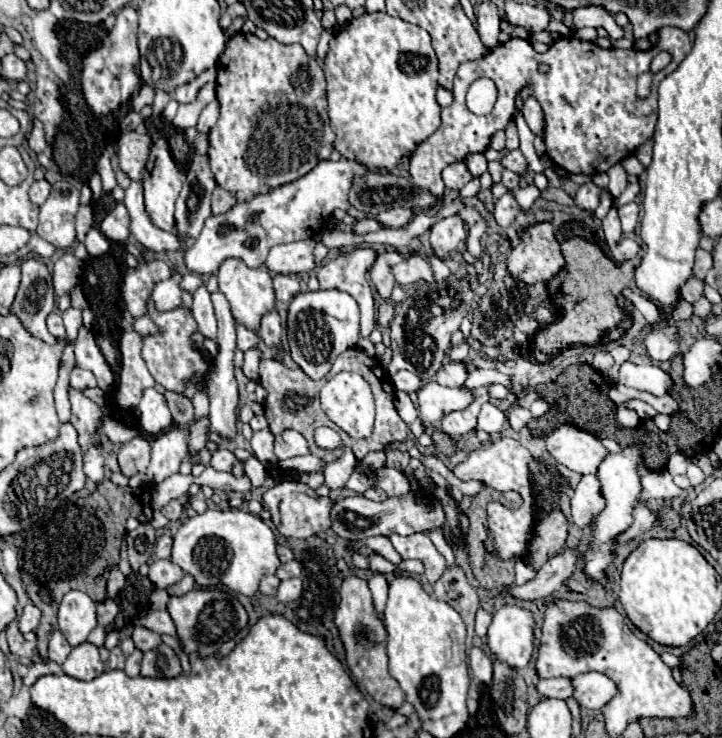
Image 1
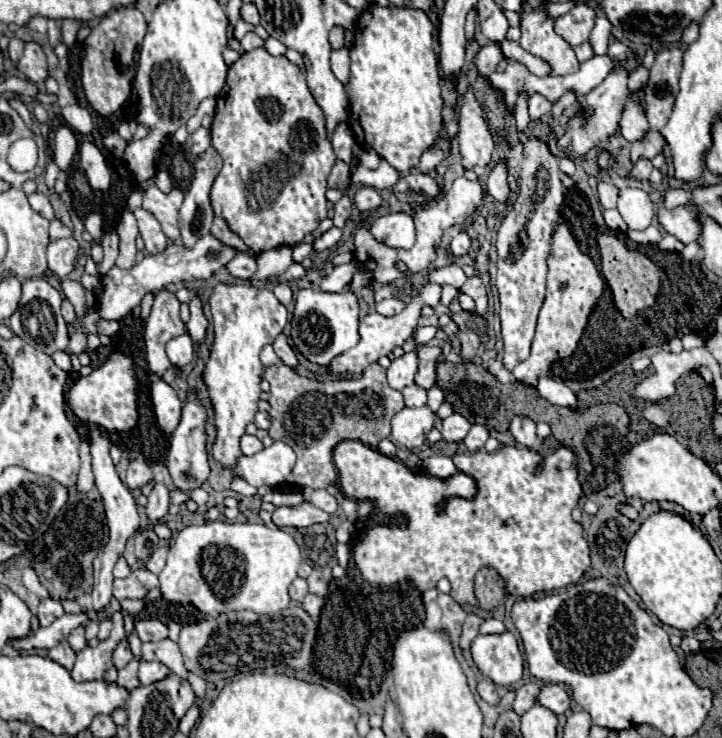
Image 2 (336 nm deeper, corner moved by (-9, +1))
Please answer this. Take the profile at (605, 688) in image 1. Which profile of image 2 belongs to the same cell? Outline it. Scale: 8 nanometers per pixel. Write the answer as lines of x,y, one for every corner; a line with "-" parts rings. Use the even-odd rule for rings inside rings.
547,683
547,685
541,685
539,695
537,695
537,703
547,707
549,711
553,711
555,715
561,715
561,713
565,713
569,709
571,697
561,685

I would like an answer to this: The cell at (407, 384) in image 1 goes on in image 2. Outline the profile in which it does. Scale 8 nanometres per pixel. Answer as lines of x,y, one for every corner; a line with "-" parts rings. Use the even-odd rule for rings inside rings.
415,351
405,353
399,359
393,359
391,367
387,369
387,381
393,389
403,389
407,385
413,385
413,377
417,373
417,355

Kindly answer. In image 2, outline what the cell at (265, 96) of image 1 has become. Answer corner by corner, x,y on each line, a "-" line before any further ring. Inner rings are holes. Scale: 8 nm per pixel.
261,47
243,53
239,61
229,67
227,85
217,97
211,145
223,159
223,167
209,193
213,213
223,217
229,229
255,253
295,245
327,217
327,177
337,157
325,131
321,107
315,103
305,83
305,73
285,57
273,57

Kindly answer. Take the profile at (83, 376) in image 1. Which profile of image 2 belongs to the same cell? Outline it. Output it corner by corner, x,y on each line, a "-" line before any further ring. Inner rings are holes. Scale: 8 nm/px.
113,351
107,361
89,375
73,379
67,391
67,405
77,419
105,427
107,431
129,431
137,425
137,371
131,355

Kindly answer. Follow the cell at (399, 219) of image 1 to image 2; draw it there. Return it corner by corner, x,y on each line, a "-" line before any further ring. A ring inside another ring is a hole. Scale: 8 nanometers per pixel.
359,187
355,191
353,203
359,211
373,211
381,205
381,195
373,187

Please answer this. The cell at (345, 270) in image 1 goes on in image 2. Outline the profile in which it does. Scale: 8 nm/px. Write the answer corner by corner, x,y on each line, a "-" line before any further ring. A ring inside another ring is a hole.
387,213
381,215
373,227
371,233
377,241
383,241
389,247
401,247
411,249
415,243
415,227
413,217
407,213

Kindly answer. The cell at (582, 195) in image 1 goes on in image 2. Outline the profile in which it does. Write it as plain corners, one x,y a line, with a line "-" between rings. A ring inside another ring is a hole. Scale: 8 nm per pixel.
641,159
637,165
633,165
633,169
631,169
629,177
639,179
639,181
647,181
647,179
649,179
649,175
651,175
651,171
653,171
651,161
649,161
649,159

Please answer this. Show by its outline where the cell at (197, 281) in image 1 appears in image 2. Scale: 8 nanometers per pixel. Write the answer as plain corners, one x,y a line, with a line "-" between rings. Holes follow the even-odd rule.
163,289
155,293
155,303
145,323
145,345
147,345
151,381
161,379
165,369
171,365
165,353
165,343
187,331
185,323
179,317
179,305
181,303
171,291

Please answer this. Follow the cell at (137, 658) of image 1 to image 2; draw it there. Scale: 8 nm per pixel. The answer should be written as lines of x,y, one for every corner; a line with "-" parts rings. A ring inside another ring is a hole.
141,661
139,665
139,679
141,679
141,685
151,685
151,683
157,683
161,679
165,679
167,675
171,673
171,669
167,665
161,665
159,661

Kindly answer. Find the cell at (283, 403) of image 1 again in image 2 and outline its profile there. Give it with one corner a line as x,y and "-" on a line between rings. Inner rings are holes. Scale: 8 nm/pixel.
283,363
267,367
263,377
271,383
269,415
273,417
273,423
269,427
269,435
275,441
287,443
297,453
293,481
301,487
325,489
335,483
335,445
345,439
355,439
369,447
377,447
381,437
389,437
391,417
405,407
403,395
389,387
385,369
377,363
369,365
359,377
349,379
307,379
299,377
295,369

